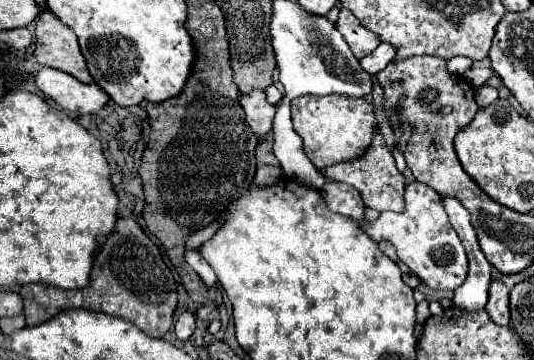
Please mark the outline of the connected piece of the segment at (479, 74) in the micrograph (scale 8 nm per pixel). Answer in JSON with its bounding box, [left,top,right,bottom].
[464,68,494,88]

